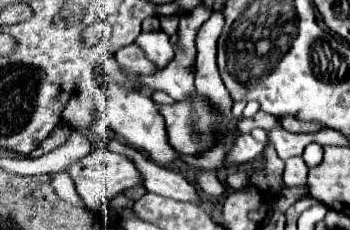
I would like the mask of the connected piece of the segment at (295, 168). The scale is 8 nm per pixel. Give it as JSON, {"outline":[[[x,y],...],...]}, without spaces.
{"outline":[[[289,158],[285,160],[285,170],[283,170],[283,182],[287,186],[297,186],[297,184],[305,184],[307,182],[307,164],[303,162],[303,158]]]}

